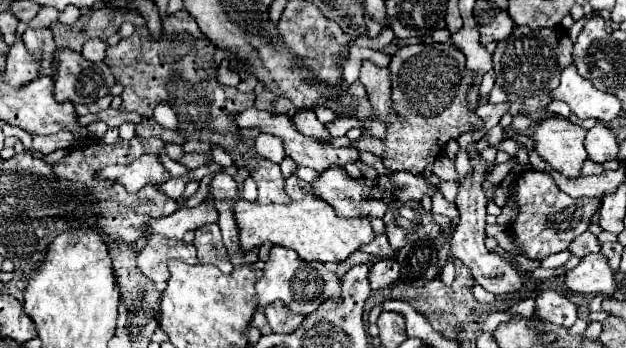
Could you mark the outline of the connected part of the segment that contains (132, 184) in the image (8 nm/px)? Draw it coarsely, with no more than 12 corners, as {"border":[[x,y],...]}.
{"border":[[154,155],[130,165],[110,165],[98,179],[120,181],[138,193],[148,181],[160,181]]}

